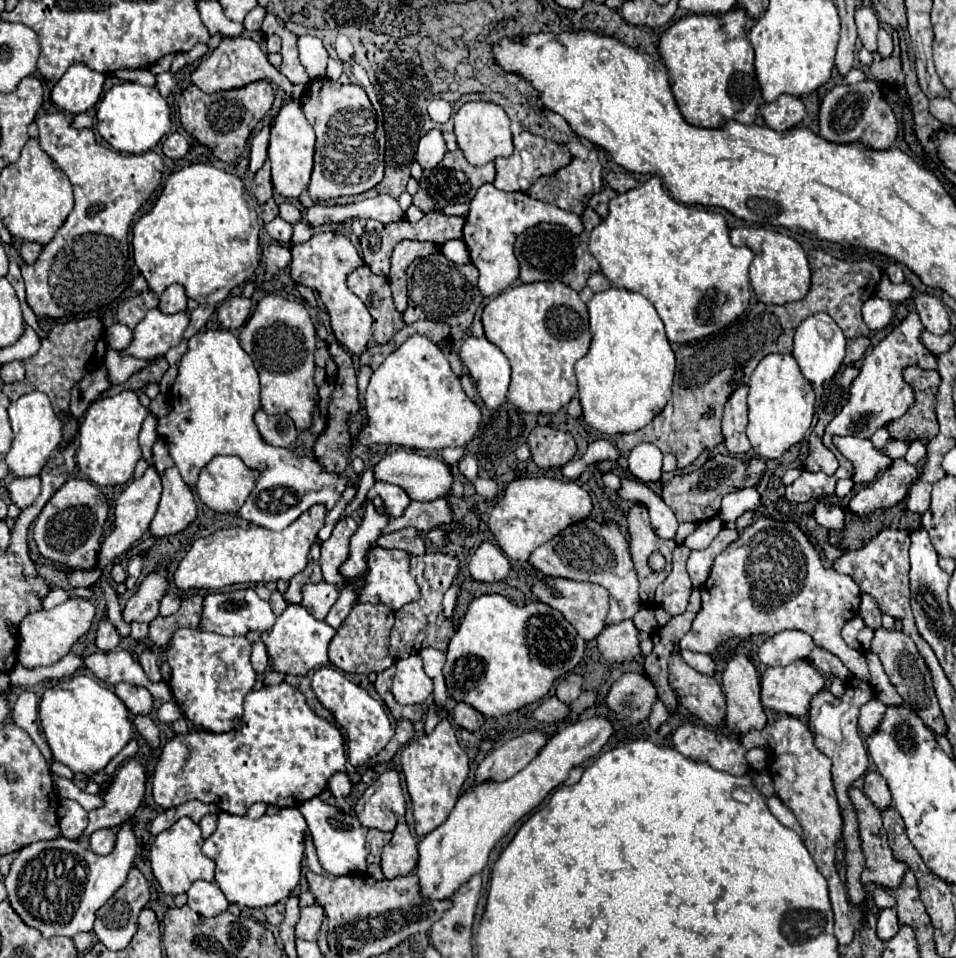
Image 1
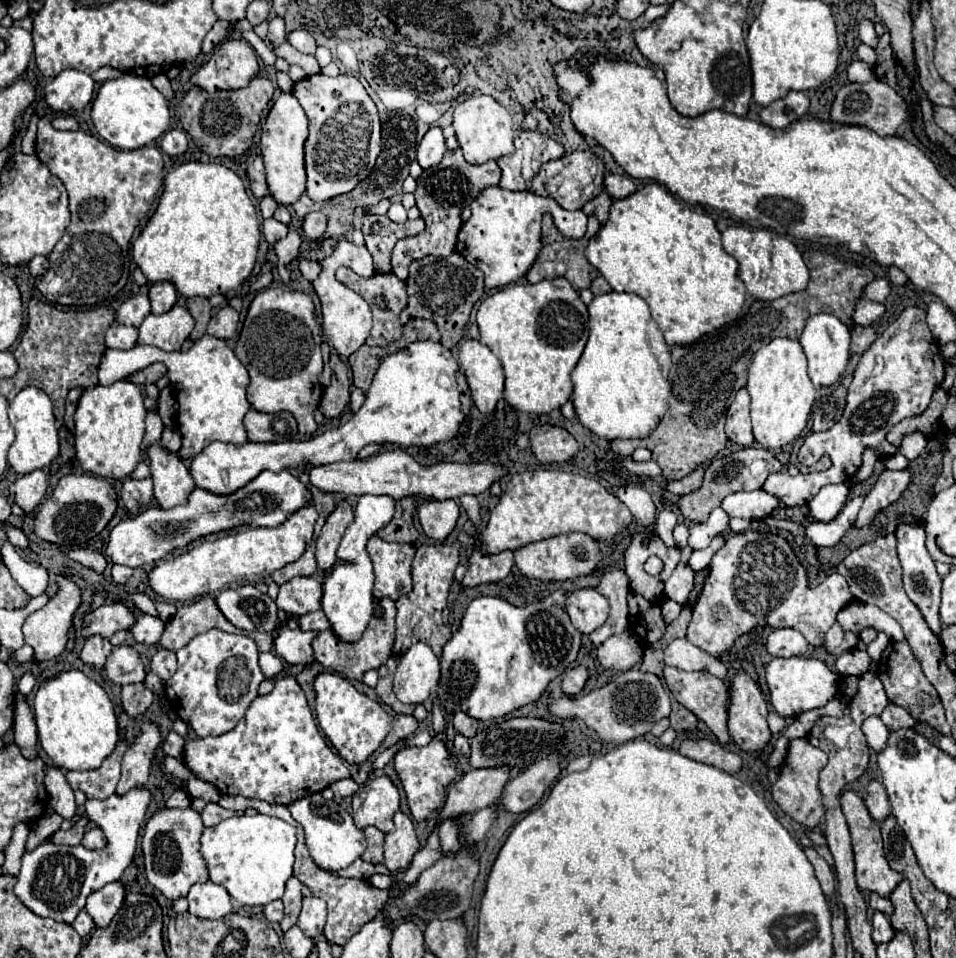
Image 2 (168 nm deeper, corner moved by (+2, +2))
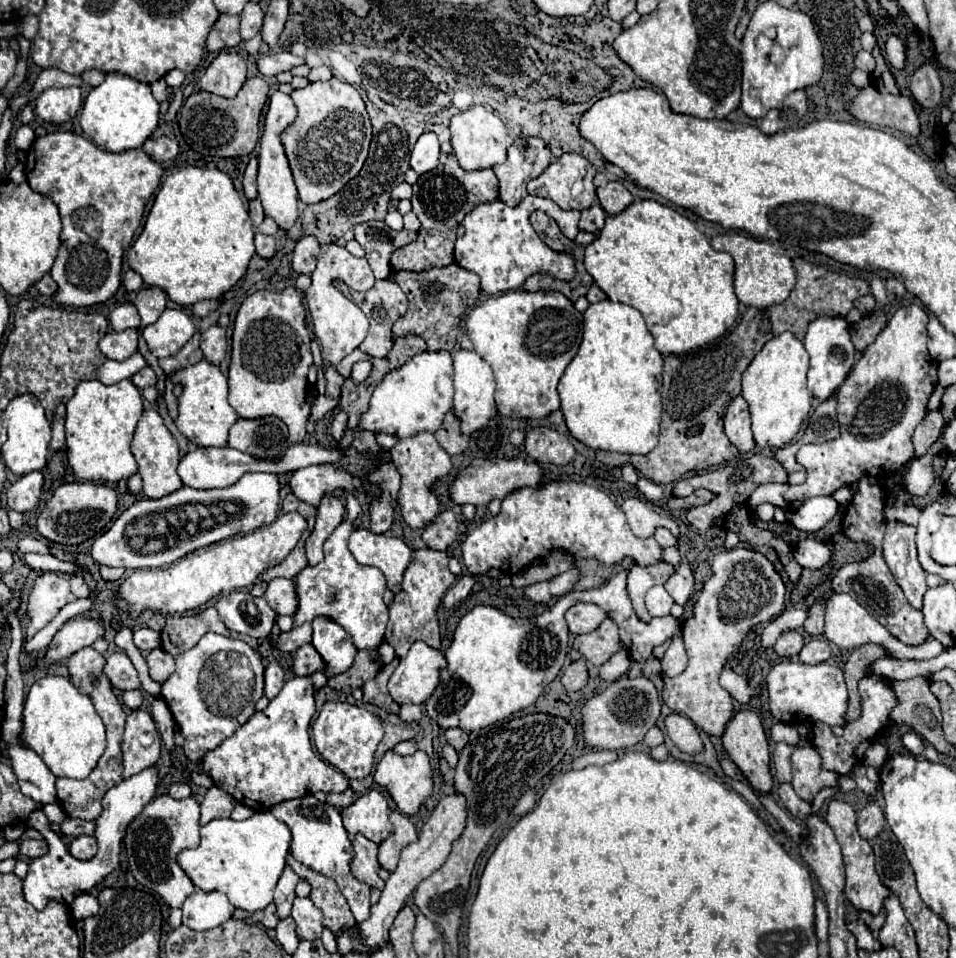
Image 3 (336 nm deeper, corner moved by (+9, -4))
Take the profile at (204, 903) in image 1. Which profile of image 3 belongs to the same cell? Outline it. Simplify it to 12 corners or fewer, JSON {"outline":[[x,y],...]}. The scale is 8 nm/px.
{"outline":[[195,890],[183,904],[191,930],[211,930],[233,916],[223,892]]}

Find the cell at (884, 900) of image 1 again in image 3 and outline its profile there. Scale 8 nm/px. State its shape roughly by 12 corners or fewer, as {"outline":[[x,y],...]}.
{"outline":[[861,912],[861,920],[873,934],[885,924],[885,912]]}

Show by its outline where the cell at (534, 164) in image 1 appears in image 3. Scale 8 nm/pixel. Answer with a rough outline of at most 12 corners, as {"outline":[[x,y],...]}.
{"outline":[[517,138],[493,166],[499,200],[517,206],[551,164],[541,138]]}

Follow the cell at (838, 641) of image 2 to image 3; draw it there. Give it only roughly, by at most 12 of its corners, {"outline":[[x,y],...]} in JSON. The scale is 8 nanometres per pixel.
{"outline":[[811,638],[799,652],[799,662],[821,664],[829,660],[831,646],[823,638]]}

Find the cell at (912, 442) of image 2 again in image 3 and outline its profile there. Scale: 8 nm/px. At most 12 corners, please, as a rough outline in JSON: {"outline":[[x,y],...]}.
{"outline":[[927,312],[893,314],[837,392],[841,436],[799,486],[751,508],[795,512],[861,476],[893,474],[937,386]]}

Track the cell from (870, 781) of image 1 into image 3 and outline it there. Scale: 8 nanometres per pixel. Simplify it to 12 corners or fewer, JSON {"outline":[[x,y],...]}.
{"outline":[[877,802],[857,814],[861,838],[873,840],[885,826]]}

